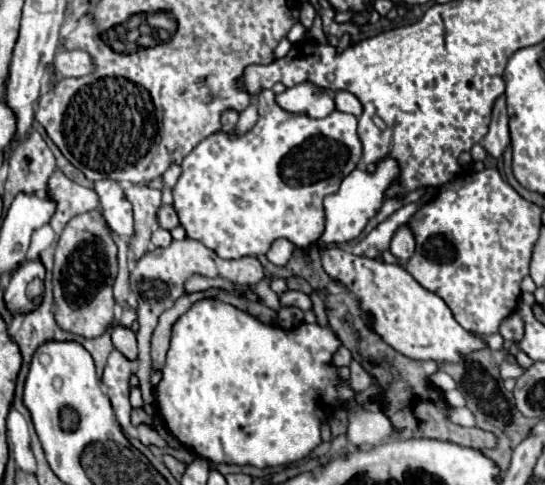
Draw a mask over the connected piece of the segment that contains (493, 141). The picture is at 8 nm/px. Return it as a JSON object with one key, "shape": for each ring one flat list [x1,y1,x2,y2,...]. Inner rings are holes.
{"shape":[[501,95,493,105,493,117,491,117,489,133,481,141,485,151,495,159,499,159,509,145,507,121,509,121,509,117,507,117,507,109,505,109,505,95]]}

